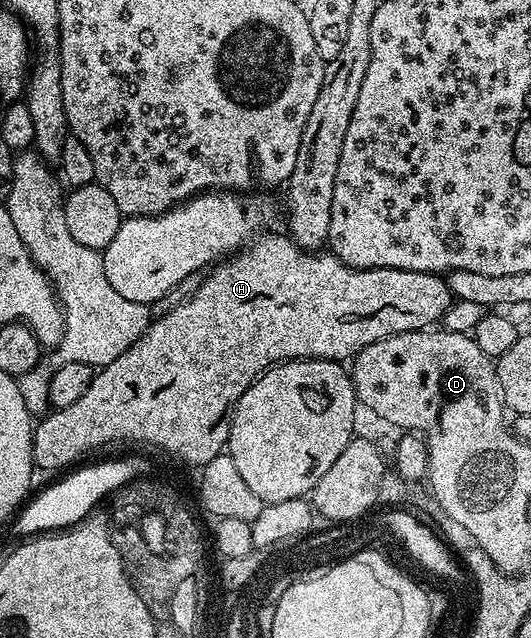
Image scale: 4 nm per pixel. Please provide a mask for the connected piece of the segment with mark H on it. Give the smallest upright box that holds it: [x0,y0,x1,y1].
[31,232,453,472]

